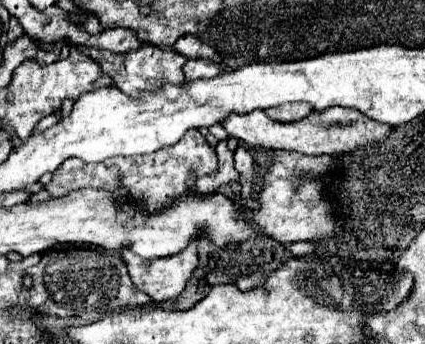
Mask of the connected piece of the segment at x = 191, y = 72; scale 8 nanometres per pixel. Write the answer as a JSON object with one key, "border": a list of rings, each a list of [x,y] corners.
{"border":[[[189,59],[183,67],[183,73],[187,81],[199,79],[199,77],[215,77],[221,73],[221,65],[209,59]]]}

